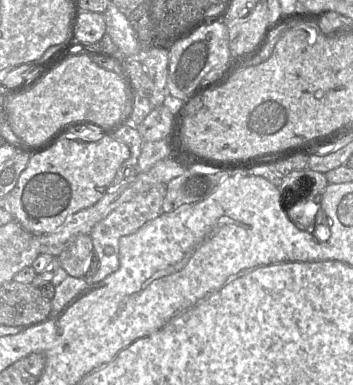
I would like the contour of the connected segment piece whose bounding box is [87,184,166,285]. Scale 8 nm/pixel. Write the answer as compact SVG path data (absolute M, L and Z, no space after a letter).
M156 184L148 190L138 193L131 200L121 204L106 218L94 225L89 235L93 242L95 255L99 261L99 269L97 273L91 277L91 282L87 283L88 285L100 282L118 270L120 238L136 232L147 222L160 216L163 213L162 204L165 196L166 184Z

